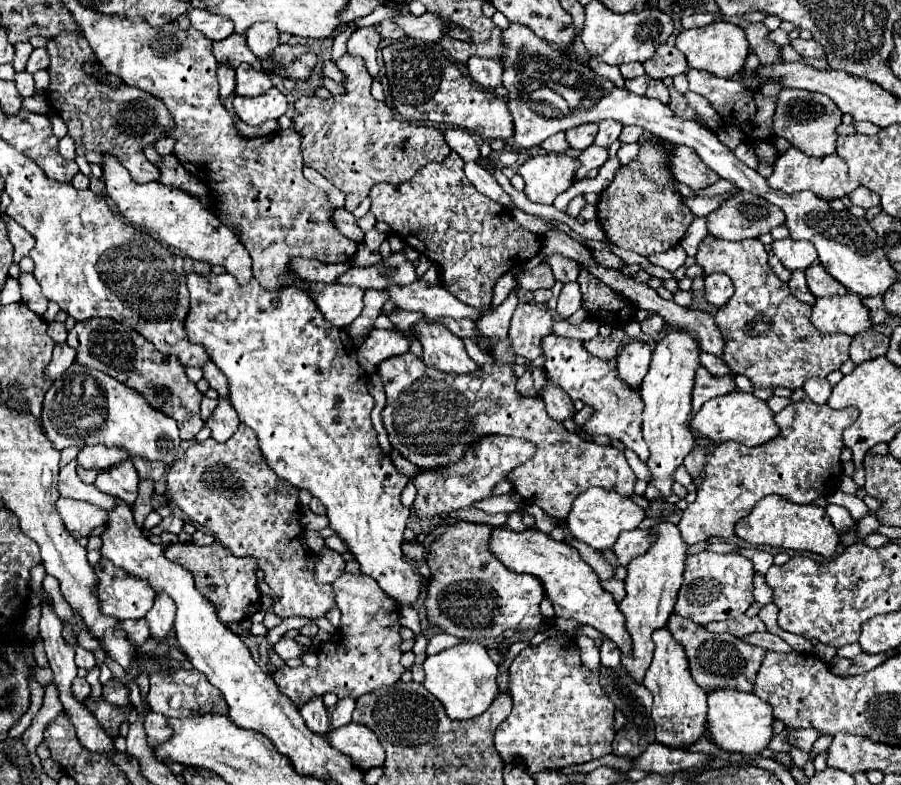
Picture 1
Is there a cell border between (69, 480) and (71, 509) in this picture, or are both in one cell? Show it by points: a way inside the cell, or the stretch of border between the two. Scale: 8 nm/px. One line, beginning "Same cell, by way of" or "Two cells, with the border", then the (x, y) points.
Two cells, with the border (61, 497), (73, 498), (76, 500), (89, 502), (94, 506), (98, 506), (98, 508), (102, 508), (102, 510), (106, 511), (107, 513)

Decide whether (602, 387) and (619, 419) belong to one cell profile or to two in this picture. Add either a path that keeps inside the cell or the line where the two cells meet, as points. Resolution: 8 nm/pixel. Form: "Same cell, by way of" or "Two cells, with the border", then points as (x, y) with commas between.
Same cell, by way of (605, 403)

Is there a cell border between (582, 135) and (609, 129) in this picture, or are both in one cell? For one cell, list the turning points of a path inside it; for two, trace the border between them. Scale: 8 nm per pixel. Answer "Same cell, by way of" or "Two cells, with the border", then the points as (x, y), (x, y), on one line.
Two cells, with the border (594, 143), (594, 140), (596, 139), (596, 136), (599, 132), (599, 123)

